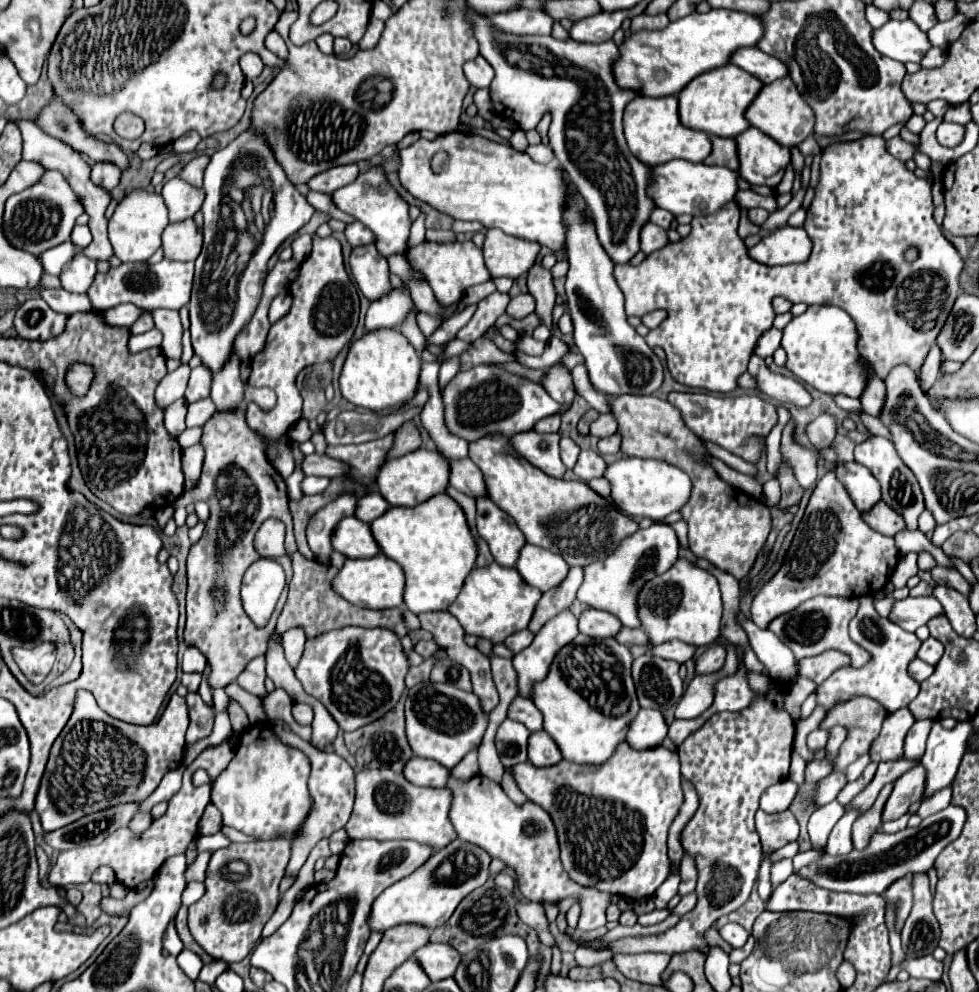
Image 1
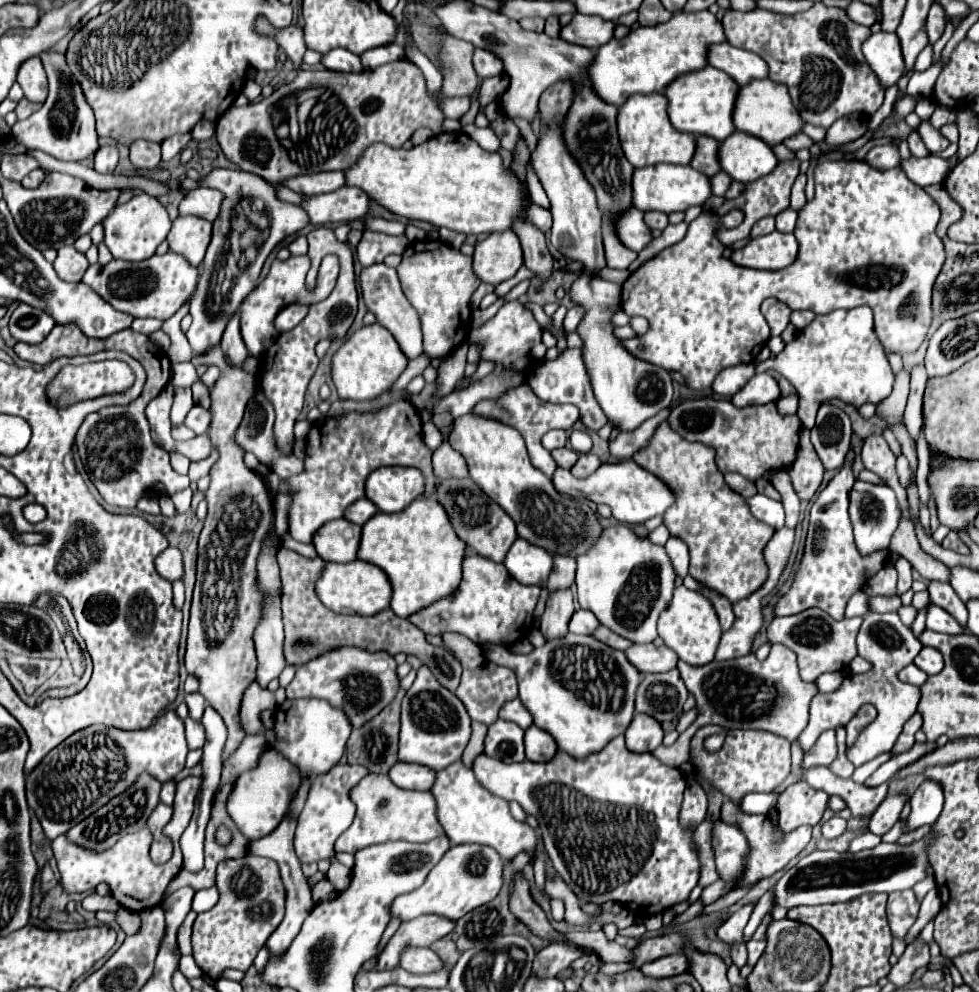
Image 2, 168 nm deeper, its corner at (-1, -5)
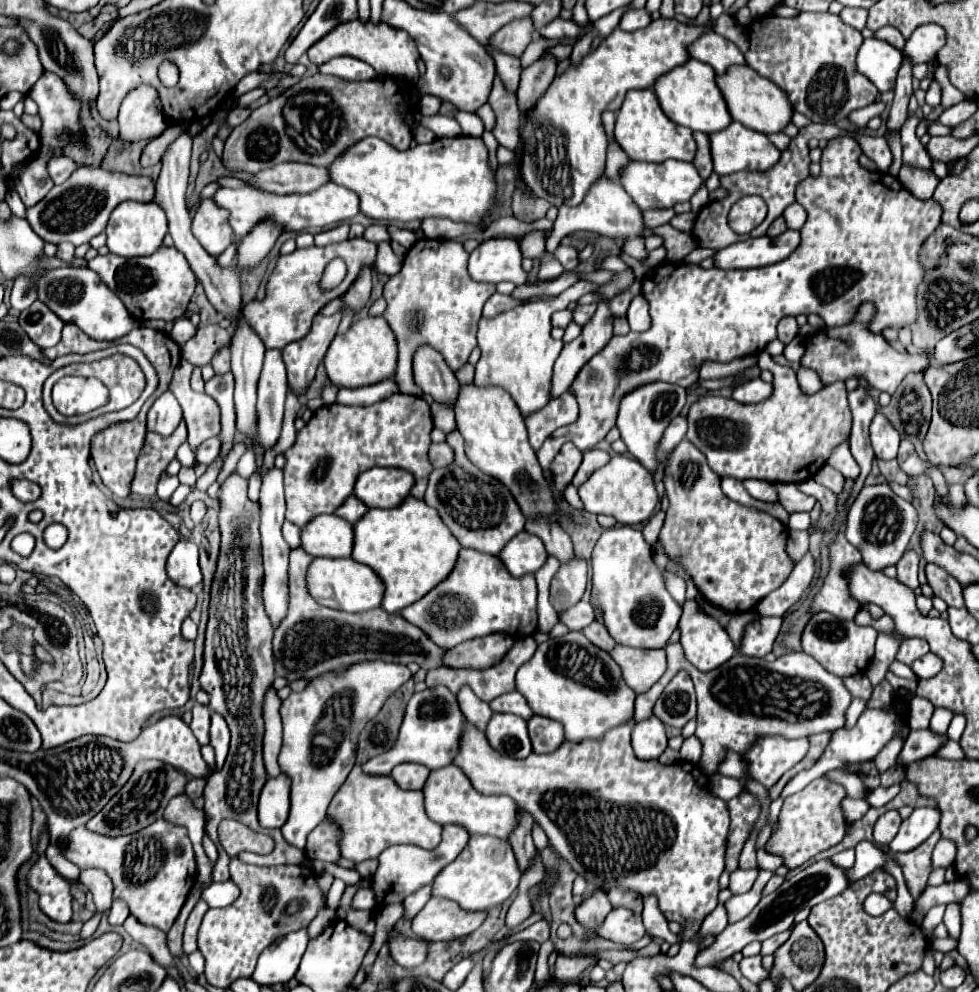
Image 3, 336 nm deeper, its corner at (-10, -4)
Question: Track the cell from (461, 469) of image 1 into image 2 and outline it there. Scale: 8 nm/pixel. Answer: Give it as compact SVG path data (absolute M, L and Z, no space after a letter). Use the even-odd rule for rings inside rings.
M446 441L434 451L432 465L434 465L434 475L438 479L468 477L468 465L466 465L464 457L458 457L458 451L454 451Z

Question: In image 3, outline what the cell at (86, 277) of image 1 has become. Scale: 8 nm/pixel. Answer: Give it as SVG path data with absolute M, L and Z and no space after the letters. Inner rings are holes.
M59 244L57 246L57 258L67 262L69 266L75 266L75 268L81 268L81 266L87 264L87 260L75 256L75 246L73 244Z

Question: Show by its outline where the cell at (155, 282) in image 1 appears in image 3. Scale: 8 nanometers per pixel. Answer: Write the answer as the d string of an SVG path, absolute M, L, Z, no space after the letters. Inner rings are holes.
M161 246L155 254L145 258L119 258L115 254L97 256L89 260L89 268L99 274L99 278L121 298L131 316L137 320L157 318L169 322L179 318L187 310L197 286L197 276L185 256L177 248L167 246Z

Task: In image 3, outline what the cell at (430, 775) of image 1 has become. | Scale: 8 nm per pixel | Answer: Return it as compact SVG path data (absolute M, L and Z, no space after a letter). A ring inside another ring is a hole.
M399 764L393 768L391 778L405 790L421 790L431 770L423 764Z

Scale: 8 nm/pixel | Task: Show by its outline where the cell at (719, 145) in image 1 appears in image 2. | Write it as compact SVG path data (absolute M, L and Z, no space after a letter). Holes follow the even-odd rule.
M700 135L696 137L696 153L690 161L690 167L698 169L700 173L706 173L708 177L710 175L716 175L720 171L720 165L718 165L718 141L712 139L712 137L706 137L706 135Z

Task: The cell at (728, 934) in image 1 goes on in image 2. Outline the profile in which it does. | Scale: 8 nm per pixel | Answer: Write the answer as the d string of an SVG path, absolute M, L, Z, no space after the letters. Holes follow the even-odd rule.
M740 941L740 943L736 943L736 945L732 945L730 955L732 955L732 963L734 963L738 969L742 969L742 967L746 965L748 955L746 955L746 945L744 945L742 941Z

